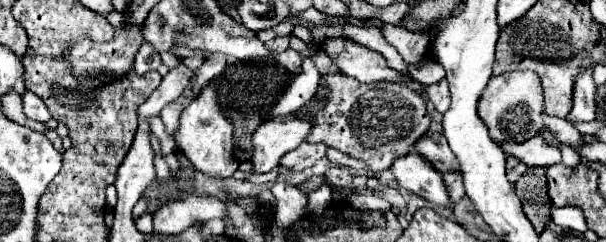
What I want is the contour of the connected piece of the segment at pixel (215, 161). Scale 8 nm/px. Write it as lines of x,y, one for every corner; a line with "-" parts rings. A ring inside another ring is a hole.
216,81
206,85
202,93
182,111
180,125
174,131
174,141
196,171
202,171
208,177
226,179
232,177
232,173
238,169
238,163
232,159
232,123
218,103
216,87

